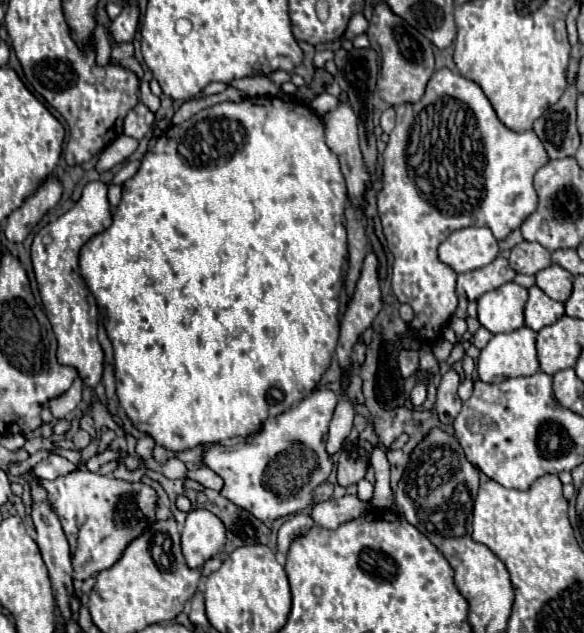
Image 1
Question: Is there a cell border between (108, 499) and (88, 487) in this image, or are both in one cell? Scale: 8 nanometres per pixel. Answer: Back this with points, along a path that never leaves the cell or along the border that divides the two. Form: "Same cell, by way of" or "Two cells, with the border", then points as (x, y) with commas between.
Same cell, by way of (109, 496)

